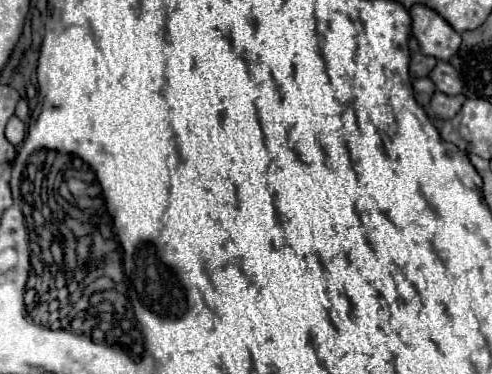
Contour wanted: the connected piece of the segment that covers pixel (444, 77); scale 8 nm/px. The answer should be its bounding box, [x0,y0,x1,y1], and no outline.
[429,62,463,96]

